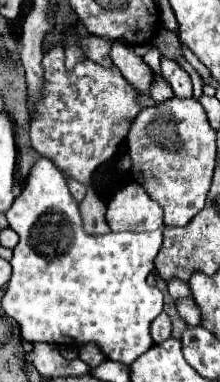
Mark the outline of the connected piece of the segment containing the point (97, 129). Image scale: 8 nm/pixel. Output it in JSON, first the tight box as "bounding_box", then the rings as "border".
{"bounding_box":[32,44,142,234],"border":[[[62,44],[44,54],[42,66],[44,90],[42,102],[36,104],[36,116],[32,116],[32,148],[40,156],[50,158],[62,172],[66,172],[66,176],[88,186],[88,194],[80,202],[84,230],[88,234],[108,234],[110,228],[104,220],[106,204],[90,188],[90,176],[100,164],[116,154],[118,144],[126,138],[132,120],[142,108],[134,104],[134,88],[122,78],[118,68],[102,68],[92,60],[86,60],[72,70],[66,70]]]}

